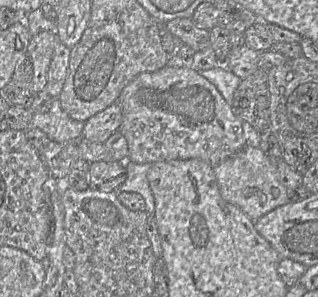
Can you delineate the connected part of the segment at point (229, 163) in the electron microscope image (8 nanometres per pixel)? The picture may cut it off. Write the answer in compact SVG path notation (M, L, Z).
M248 143L213 168L223 199L240 208L253 221L289 202L289 190L281 183L276 163L256 143Z

